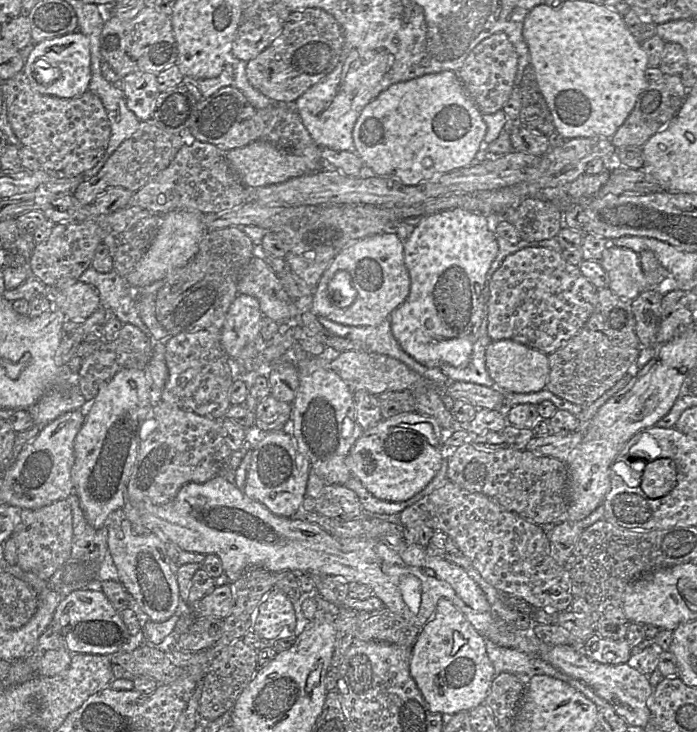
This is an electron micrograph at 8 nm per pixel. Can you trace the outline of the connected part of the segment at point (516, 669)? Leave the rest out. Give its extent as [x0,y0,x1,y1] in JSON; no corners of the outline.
[485,638,609,708]

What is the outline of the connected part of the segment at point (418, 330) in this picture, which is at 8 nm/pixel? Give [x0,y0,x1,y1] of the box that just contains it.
[390,208,499,367]

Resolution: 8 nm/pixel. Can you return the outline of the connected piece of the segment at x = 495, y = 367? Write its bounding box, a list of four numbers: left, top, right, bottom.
[485,339,549,393]

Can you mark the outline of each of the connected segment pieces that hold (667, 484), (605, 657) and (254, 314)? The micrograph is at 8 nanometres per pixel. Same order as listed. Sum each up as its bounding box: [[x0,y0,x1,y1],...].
[[639,458,677,499],[582,634,631,665],[221,294,262,360]]

